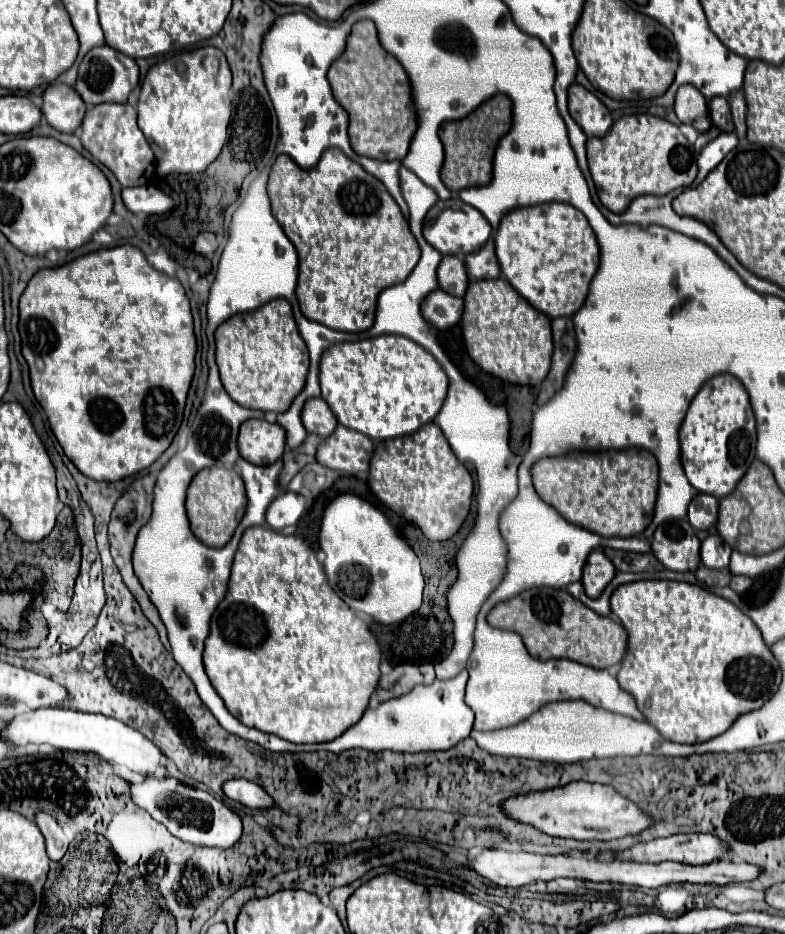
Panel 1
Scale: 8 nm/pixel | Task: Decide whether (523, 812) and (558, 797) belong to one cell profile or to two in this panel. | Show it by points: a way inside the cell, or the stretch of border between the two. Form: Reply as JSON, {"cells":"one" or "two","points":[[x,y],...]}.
{"cells":"one","points":[[540,809]]}

